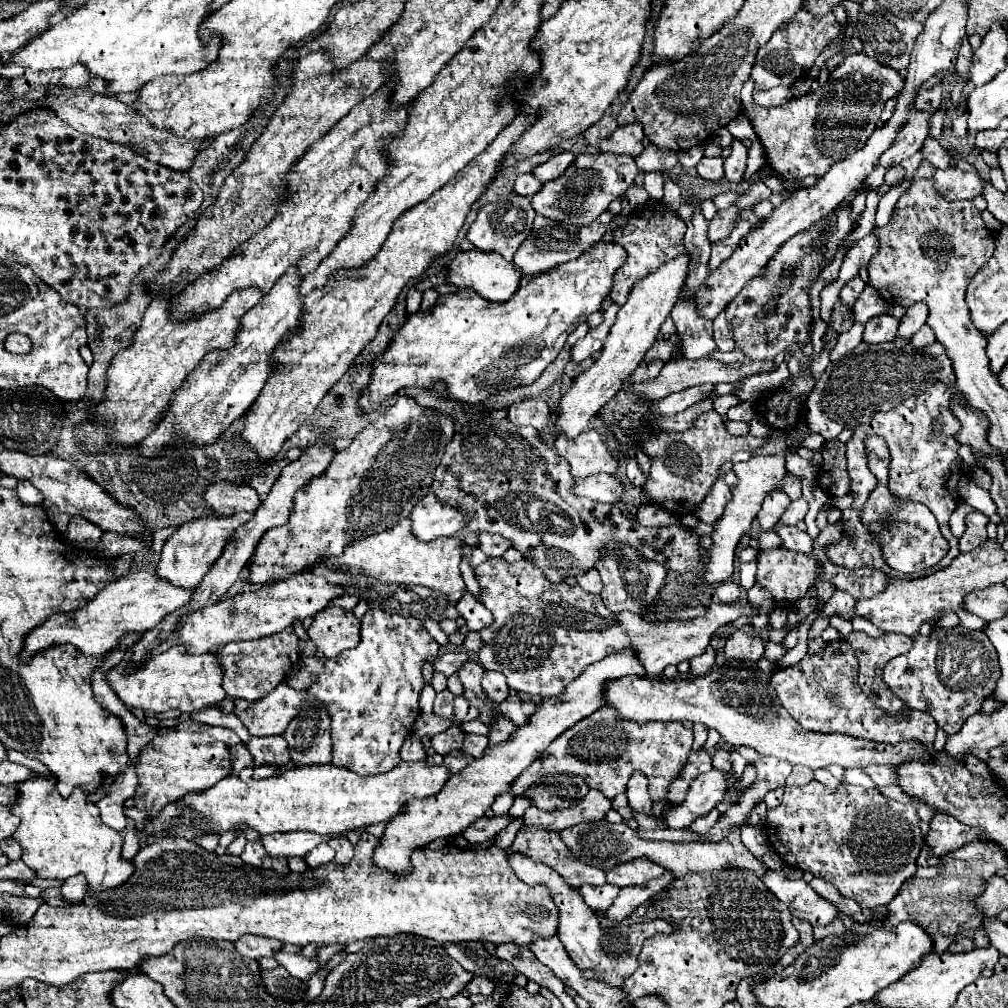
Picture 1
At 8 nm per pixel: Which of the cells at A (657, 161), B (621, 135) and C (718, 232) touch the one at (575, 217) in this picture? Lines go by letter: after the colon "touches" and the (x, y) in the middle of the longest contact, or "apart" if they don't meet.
A: touches (636, 164)
B: touches (618, 154)
C: apart

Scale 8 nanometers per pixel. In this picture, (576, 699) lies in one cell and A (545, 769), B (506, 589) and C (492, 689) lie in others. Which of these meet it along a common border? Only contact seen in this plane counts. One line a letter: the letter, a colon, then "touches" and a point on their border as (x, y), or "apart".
A: touches (553, 741)
B: touches (599, 661)
C: apart

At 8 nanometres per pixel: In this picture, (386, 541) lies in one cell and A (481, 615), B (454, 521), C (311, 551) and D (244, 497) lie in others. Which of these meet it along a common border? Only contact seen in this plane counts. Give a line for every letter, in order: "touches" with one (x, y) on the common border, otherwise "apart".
A: touches (457, 603)
B: touches (425, 540)
C: touches (358, 540)
D: apart

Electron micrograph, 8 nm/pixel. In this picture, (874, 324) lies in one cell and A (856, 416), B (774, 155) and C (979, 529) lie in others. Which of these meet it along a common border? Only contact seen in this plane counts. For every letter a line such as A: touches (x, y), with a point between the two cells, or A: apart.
A: touches (876, 343)
B: apart
C: apart

